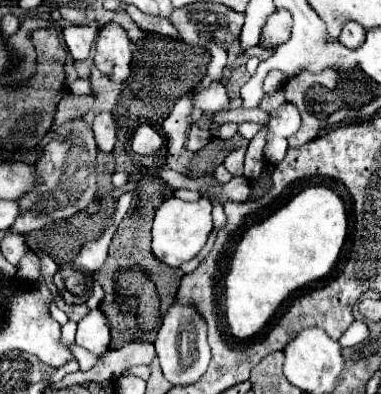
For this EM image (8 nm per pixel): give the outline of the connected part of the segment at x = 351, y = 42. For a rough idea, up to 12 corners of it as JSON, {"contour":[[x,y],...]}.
{"contour":[[355,21],[343,23],[339,41],[357,49],[363,45],[365,29]]}

